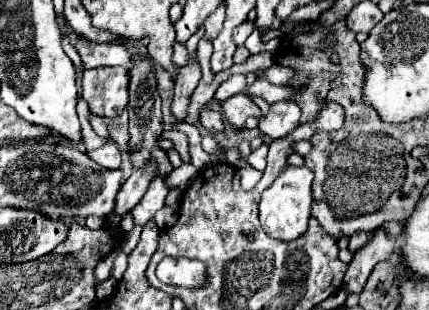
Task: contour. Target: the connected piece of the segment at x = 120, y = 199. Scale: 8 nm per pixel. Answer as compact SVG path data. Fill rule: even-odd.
M148 165L144 169L134 171L126 183L120 187L118 195L116 195L116 205L114 205L114 213L118 217L124 217L126 213L130 213L134 209L134 205L142 199L142 195L146 193L150 181L152 181L152 173L148 173Z

